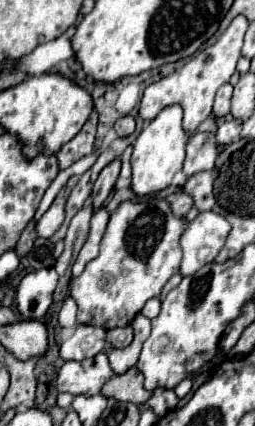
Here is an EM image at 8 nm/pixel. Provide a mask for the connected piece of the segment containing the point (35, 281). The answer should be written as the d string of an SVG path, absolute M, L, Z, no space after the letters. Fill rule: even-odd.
M40 269L28 273L16 289L16 309L22 319L42 319L52 305L52 293L58 283L58 273L50 269Z

